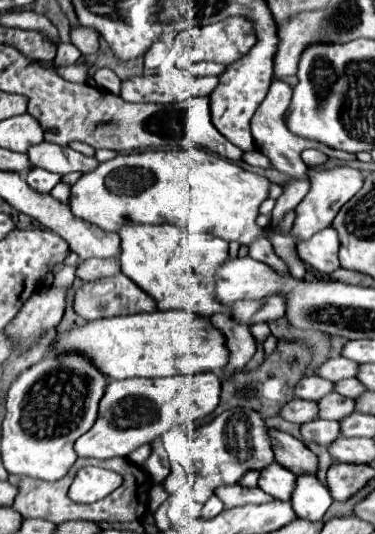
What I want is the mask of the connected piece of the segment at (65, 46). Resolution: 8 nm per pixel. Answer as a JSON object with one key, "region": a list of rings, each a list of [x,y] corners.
{"region":[[[60,43],[57,46],[54,63],[57,66],[71,65],[74,64],[80,56],[80,51],[72,43]]]}

